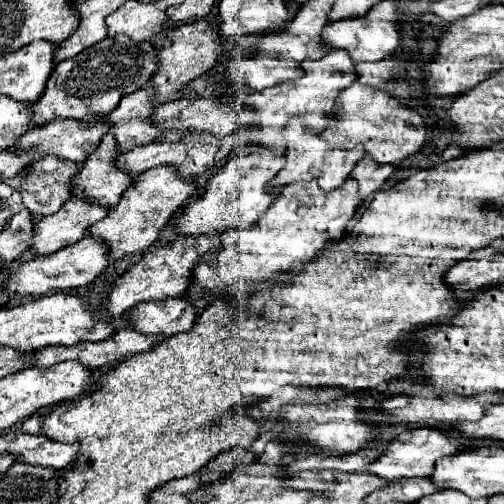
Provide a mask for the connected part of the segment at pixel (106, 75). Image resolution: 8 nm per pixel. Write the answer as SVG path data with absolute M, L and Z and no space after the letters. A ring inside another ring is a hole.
M120 35L120 39L106 37L80 55L58 63L48 77L42 97L32 105L32 123L42 127L54 119L88 121L112 113L124 95L138 91L148 83L156 69L156 55L158 49L150 43L134 45L126 35Z

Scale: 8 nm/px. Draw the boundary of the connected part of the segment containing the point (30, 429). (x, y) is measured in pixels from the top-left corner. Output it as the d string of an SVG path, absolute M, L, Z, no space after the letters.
M34 414L31 417L28 417L22 423L22 431L24 433L40 435L42 428L41 423L44 420L44 416L40 414Z

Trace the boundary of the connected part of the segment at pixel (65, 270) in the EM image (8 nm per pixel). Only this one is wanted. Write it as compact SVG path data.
M84 237L78 243L68 245L48 257L36 257L32 261L20 263L18 269L4 281L4 289L10 295L18 297L46 295L50 291L68 291L92 283L106 267L108 267L108 247L104 247L104 243L92 237Z

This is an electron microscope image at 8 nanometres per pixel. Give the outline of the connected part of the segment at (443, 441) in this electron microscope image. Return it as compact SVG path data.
M420 427L420 429L410 429L400 433L396 439L392 439L384 451L378 455L376 461L372 461L368 465L368 473L378 475L382 479L386 479L388 483L396 483L400 479L408 479L408 477L428 477L432 475L432 467L434 461L444 457L444 455L456 455L462 449L462 439L456 435L446 435L438 429L430 429L430 427Z

